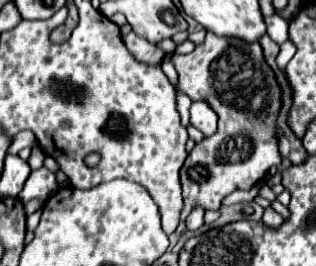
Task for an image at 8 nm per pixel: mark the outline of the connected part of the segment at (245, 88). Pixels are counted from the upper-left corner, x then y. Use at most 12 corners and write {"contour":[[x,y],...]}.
{"contour":[[216,36],[172,62],[218,132],[180,170],[180,220],[280,164],[280,86],[258,42]]}

